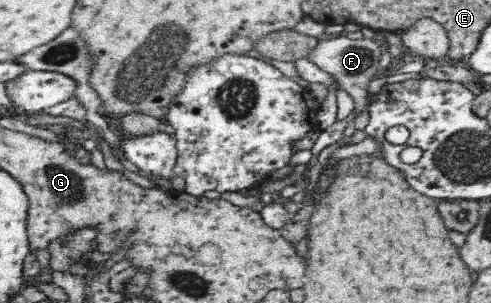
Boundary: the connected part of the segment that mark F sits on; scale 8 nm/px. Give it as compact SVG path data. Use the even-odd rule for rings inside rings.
M343 33L329 40L319 40L318 44L305 56L305 59L318 65L320 70L330 73L332 78L336 79L339 88L353 98L352 114L356 114L358 117L364 112L369 97L366 83L375 76L380 67L380 49L376 42L365 38L354 41Z

